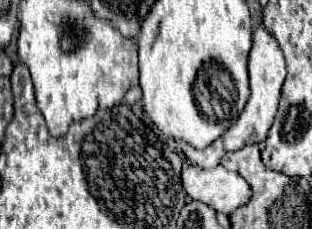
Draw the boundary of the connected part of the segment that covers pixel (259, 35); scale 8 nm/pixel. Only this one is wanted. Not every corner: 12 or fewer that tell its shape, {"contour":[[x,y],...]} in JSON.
{"contour":[[263,24],[249,52],[251,96],[223,134],[225,150],[265,140],[287,76]]}

